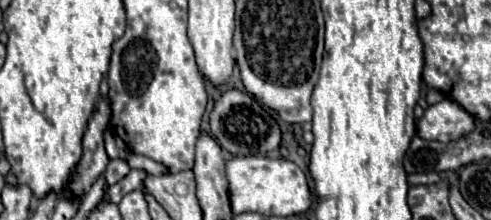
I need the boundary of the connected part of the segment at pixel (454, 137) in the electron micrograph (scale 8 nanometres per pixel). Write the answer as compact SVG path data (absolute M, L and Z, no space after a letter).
M444 99L426 109L424 117L418 121L418 135L422 139L448 143L462 139L462 135L468 135L470 131L474 131L474 127L474 115L470 115L452 99Z

